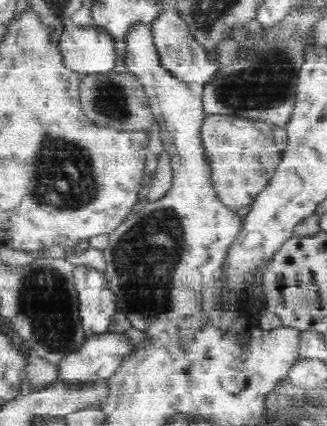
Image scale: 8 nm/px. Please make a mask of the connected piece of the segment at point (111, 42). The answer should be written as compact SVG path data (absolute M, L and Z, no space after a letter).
M93 24L64 29L60 50L66 67L80 74L111 72L116 64L116 39Z

